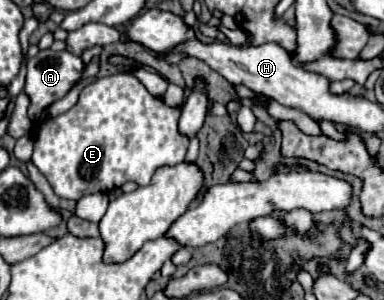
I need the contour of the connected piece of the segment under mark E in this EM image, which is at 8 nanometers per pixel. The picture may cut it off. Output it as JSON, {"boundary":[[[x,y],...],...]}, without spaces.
{"boundary":[[[133,74],[105,76],[87,84],[71,110],[37,124],[33,132],[31,162],[61,198],[79,200],[89,192],[111,192],[129,180],[145,186],[151,182],[151,176],[157,168],[181,164],[185,158],[189,140],[179,134],[177,120],[179,108],[169,108],[161,98],[151,96]]]}

